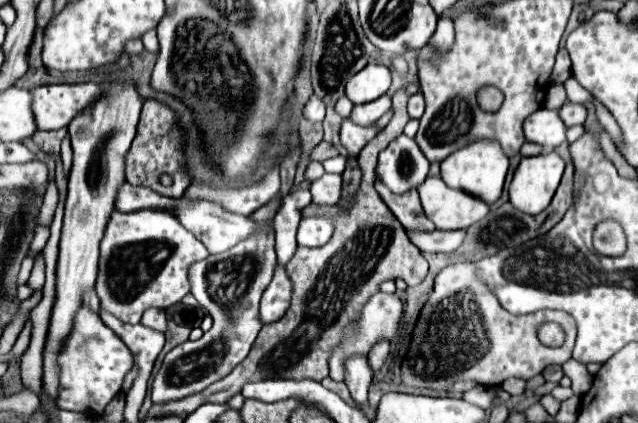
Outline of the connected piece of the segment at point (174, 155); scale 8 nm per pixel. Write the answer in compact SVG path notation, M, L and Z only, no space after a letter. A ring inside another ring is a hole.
M154 99L146 101L142 107L142 117L140 117L140 123L136 129L136 137L134 137L132 147L128 151L128 157L126 157L126 181L132 185L150 187L156 193L166 195L166 197L182 197L186 187L190 185L188 173L184 171L182 133L176 125L176 113L170 107L166 107ZM164 173L172 177L170 187L164 187L160 183L160 177Z

